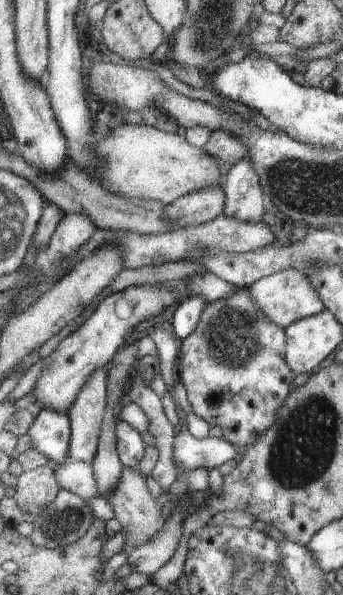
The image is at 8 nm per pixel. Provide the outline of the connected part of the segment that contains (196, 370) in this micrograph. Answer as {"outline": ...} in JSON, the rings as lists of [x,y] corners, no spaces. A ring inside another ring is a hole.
{"outline":[[[238,287],[231,295],[222,297],[206,303],[200,315],[197,327],[194,328],[192,334],[189,334],[185,339],[181,339],[179,355],[179,370],[175,370],[175,374],[180,379],[187,390],[187,397],[192,407],[192,412],[203,418],[208,422],[210,427],[220,426],[223,431],[223,438],[228,442],[235,444],[236,446],[252,446],[260,435],[263,435],[264,431],[267,431],[279,418],[279,410],[283,407],[283,404],[287,402],[287,398],[291,395],[294,386],[292,386],[292,380],[294,380],[294,371],[287,363],[287,335],[286,328],[282,328],[275,322],[272,322],[265,312],[261,311],[261,308],[252,300],[251,293],[248,287]]]}

